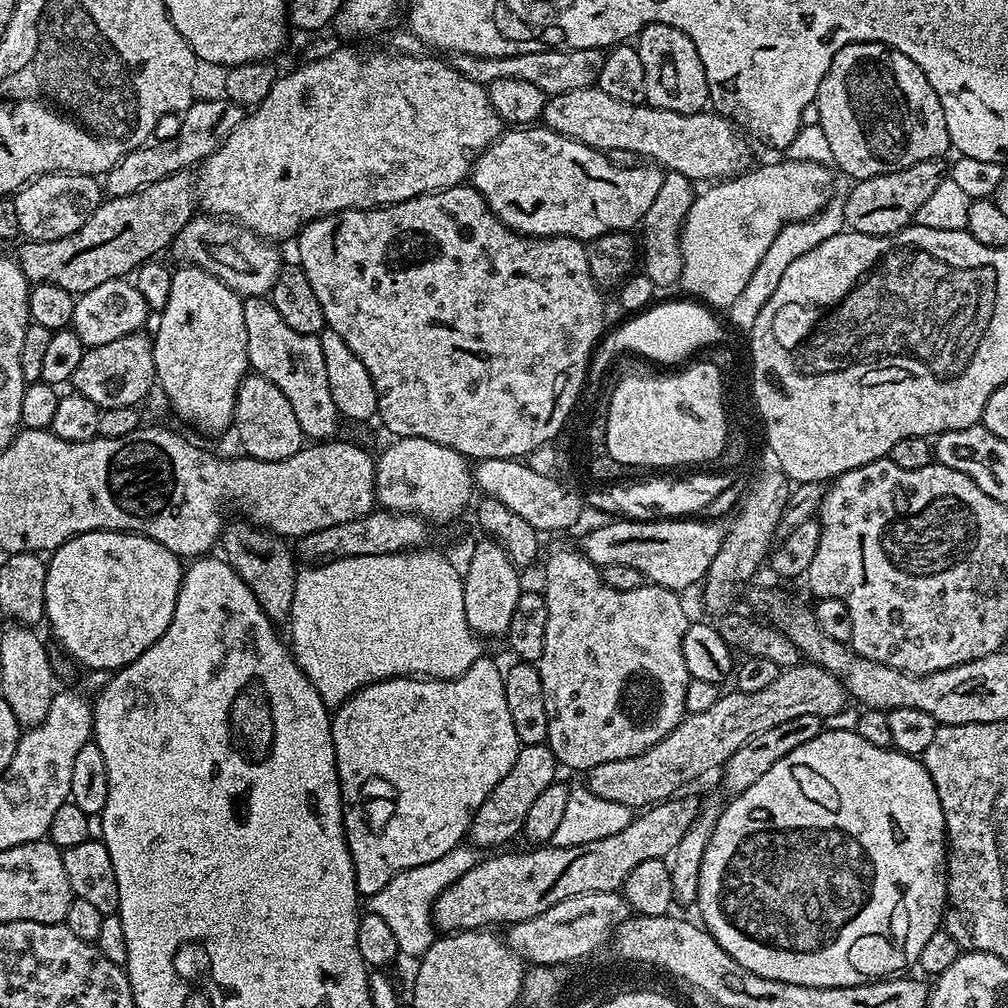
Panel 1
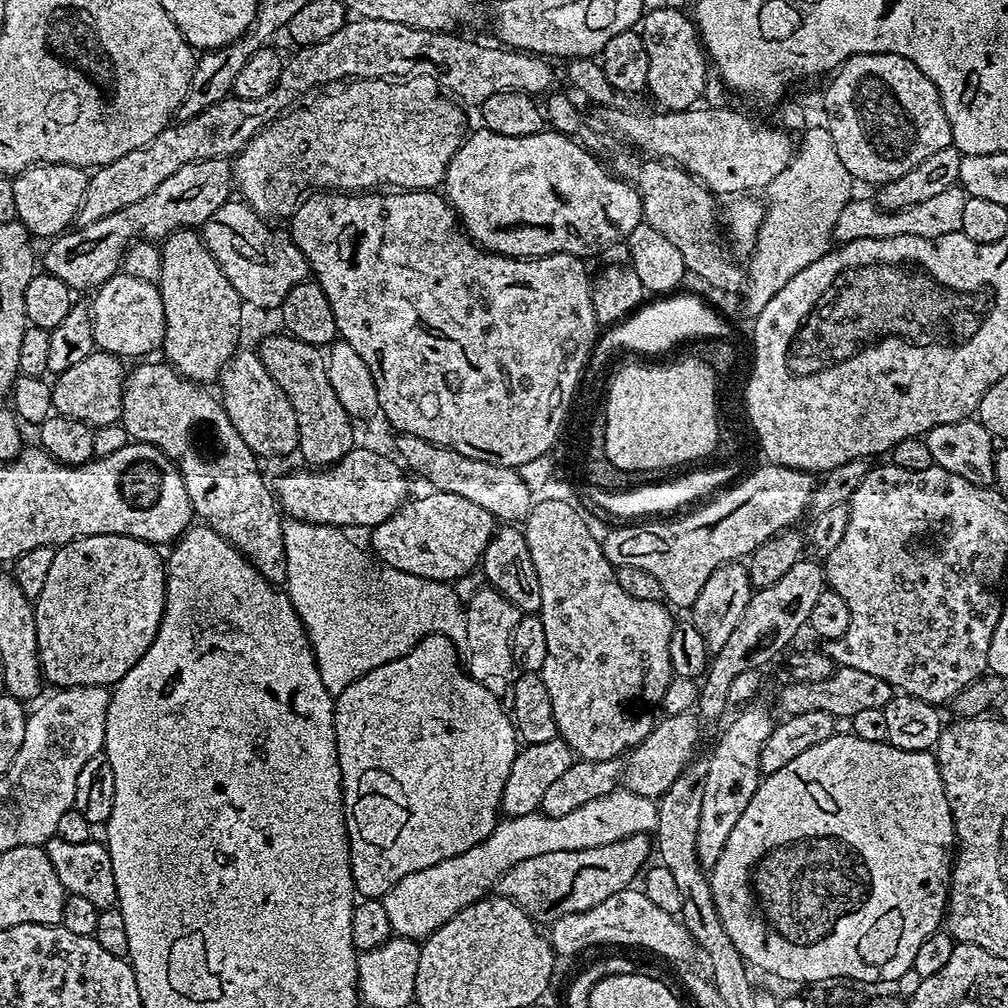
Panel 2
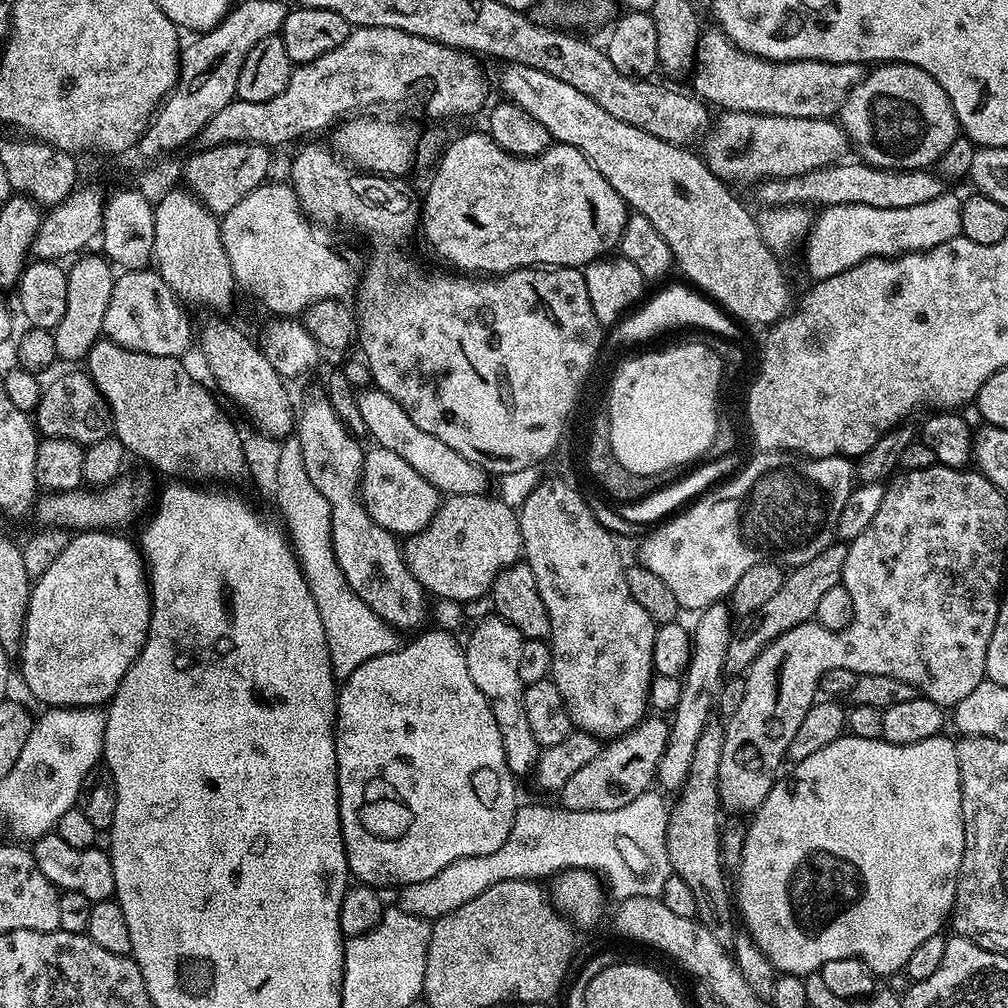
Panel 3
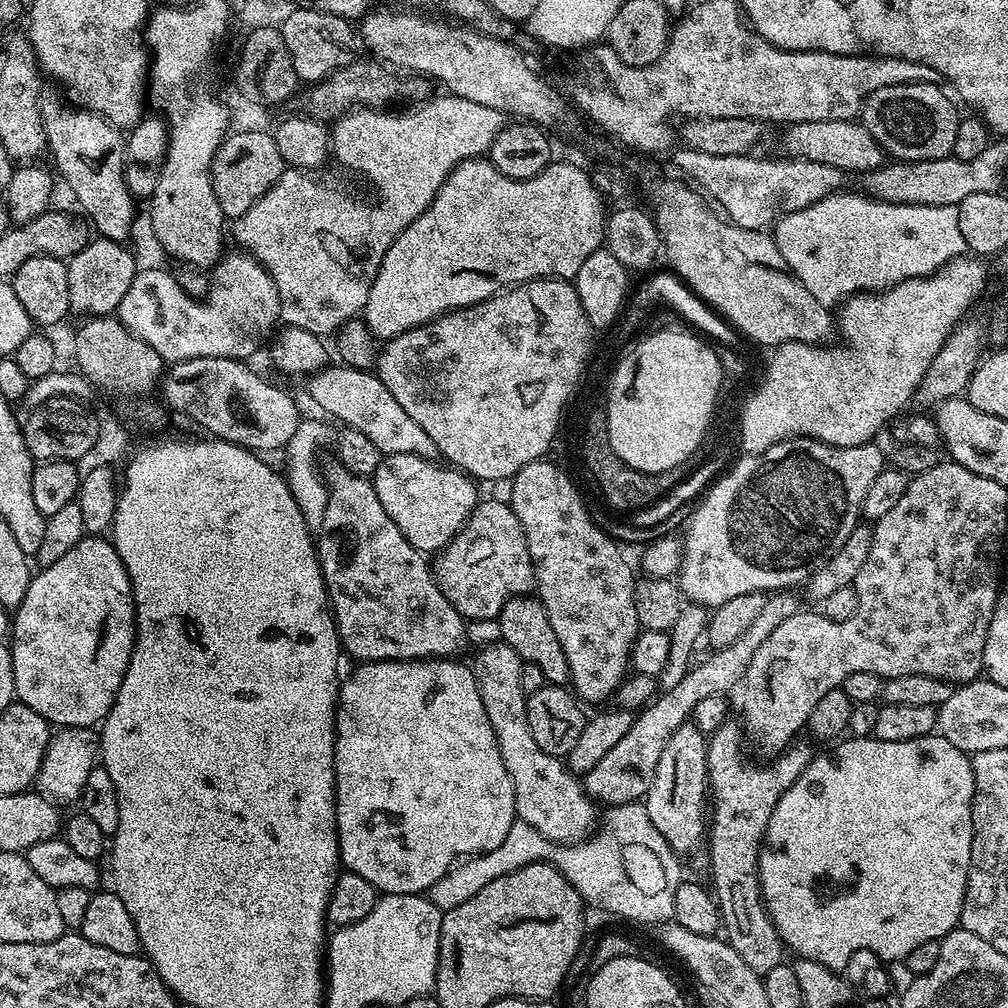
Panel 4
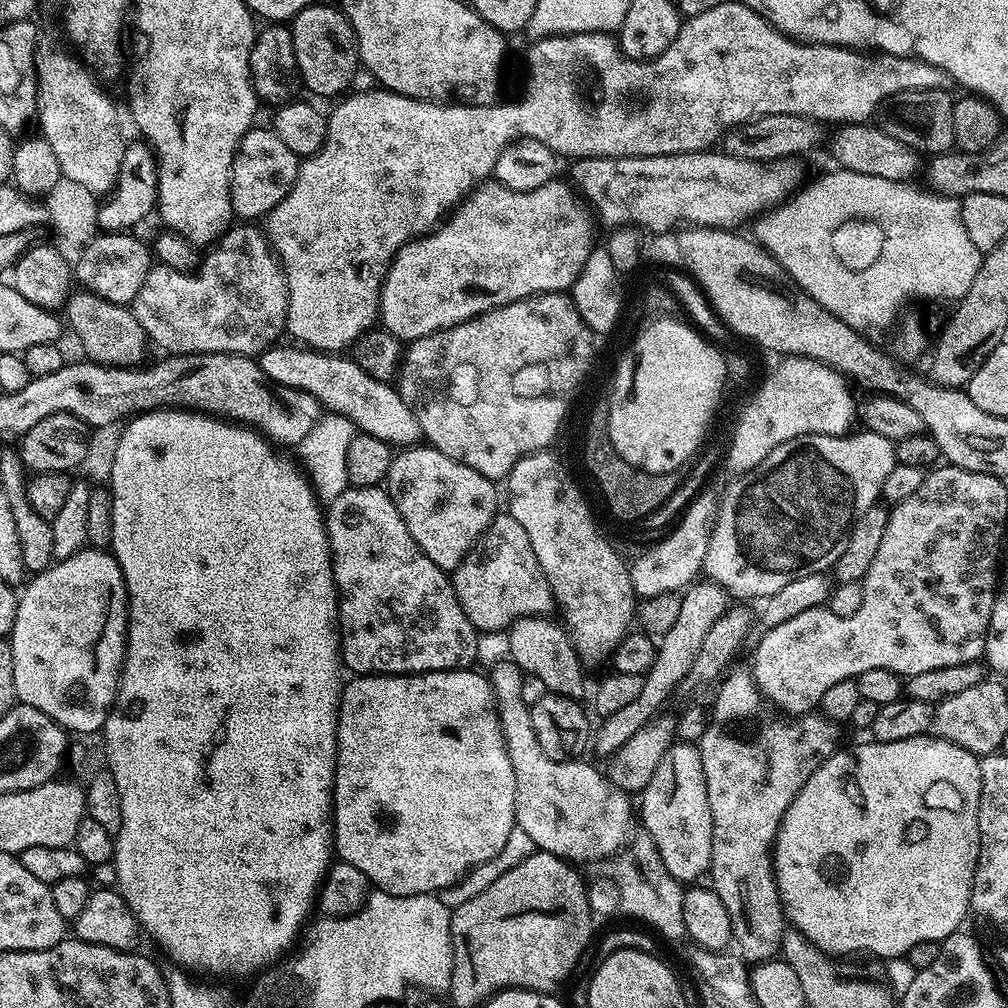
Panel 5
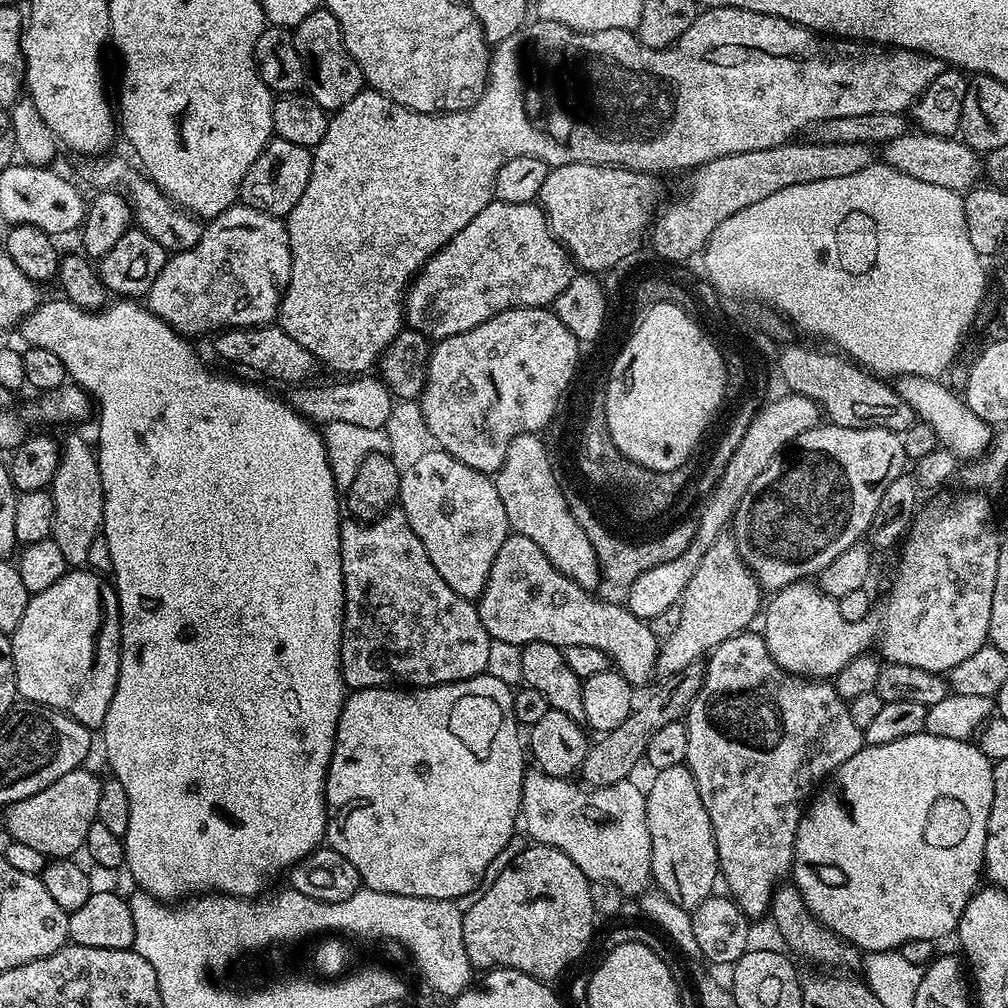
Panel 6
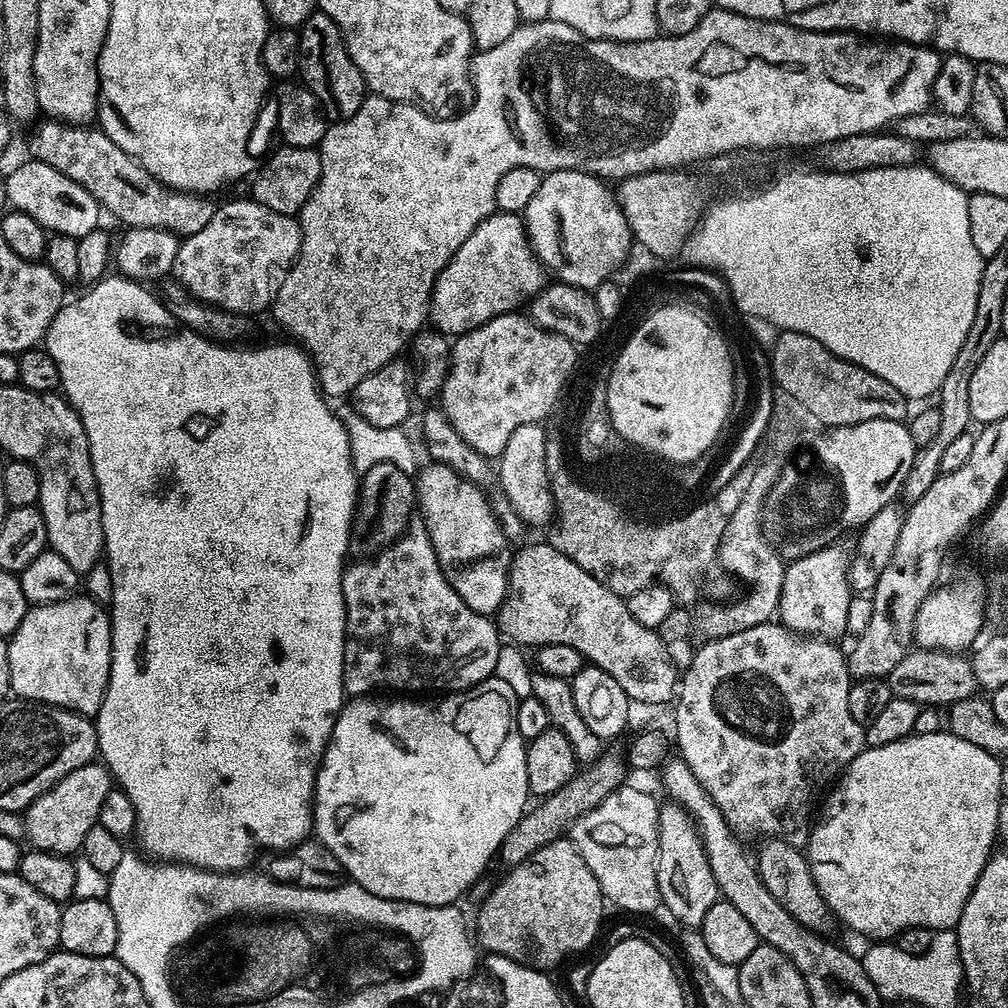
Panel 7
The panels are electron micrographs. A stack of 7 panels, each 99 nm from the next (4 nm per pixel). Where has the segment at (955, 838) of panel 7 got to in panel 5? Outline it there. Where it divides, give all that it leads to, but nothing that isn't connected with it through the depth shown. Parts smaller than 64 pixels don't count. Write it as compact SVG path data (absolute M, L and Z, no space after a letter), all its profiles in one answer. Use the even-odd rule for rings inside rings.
M935 734L902 738L902 742L867 743L856 744L853 748L841 747L824 765L814 770L806 786L798 790L798 798L794 798L790 810L784 815L780 833L776 836L776 885L787 921L823 951L841 954L840 952L864 952L869 948L874 955L884 956L883 958L907 957L910 946L915 946L917 942L945 940L970 916L974 870L980 857L980 760L970 750Z

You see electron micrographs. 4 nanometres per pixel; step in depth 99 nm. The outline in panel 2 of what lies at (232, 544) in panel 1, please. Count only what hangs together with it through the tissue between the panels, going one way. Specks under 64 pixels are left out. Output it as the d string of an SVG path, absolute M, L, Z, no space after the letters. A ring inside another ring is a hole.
M140 362L136 369L127 373L124 382L124 397L122 398L122 414L119 423L123 424L124 429L128 431L129 437L133 441L141 444L149 444L150 446L158 446L158 450L162 450L171 460L176 461L176 469L182 474L182 482L186 486L186 492L190 494L193 513L197 517L200 516L207 527L215 530L226 542L230 542L242 553L247 560L254 566L254 570L258 570L258 574L262 574L262 578L266 578L271 584L280 586L286 581L286 546L284 545L284 520L282 519L282 509L274 495L270 484L264 481L264 476L260 473L261 461L252 453L250 446L246 446L246 442L242 442L242 434L238 434L238 430L234 430L234 422L230 422L230 418L226 414L223 403L215 395L212 396L207 392L203 383L188 380L185 376L180 375L175 368L167 363L160 364L144 364L148 362Z

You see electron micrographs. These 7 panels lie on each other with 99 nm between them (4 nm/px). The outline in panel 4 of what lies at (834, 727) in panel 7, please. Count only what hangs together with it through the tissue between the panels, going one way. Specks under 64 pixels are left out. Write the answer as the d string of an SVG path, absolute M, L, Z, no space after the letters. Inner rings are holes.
M735 722L718 726L718 730L707 737L710 831L706 844L708 842L708 864L712 867L710 888L720 907L723 931L728 931L728 945L738 950L738 958L763 978L774 966L785 963L786 949L764 905L760 889L760 849L778 798L782 798L806 766L810 766L814 749L811 743L796 742L769 759L772 760L769 764L751 764L744 757L744 740L746 744L745 733Z

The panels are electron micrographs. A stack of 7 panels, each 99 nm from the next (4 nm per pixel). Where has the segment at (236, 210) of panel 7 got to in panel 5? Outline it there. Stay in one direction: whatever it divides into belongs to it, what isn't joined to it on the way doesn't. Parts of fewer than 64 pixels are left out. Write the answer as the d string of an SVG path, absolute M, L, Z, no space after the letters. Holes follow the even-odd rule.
M248 222L229 227L211 250L205 251L198 270L176 272L157 263L146 274L142 290L132 299L131 310L138 318L145 337L168 354L185 356L199 352L233 352L239 356L259 357L273 347L286 332L288 323L288 283L267 235Z

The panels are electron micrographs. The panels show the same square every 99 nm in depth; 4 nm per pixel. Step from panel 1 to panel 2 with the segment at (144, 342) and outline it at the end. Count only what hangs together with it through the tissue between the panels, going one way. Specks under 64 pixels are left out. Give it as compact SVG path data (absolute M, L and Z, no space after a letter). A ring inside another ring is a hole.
M93 350L82 362L59 373L52 384L52 407L59 415L85 420L93 429L117 423L122 414L122 398L126 379L125 361L108 352Z

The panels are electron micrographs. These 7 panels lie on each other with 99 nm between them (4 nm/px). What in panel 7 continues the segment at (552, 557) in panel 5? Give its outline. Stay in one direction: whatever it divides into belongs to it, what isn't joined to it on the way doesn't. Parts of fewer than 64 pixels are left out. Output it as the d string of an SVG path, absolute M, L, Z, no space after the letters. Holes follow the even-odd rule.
M543 423L518 426L506 442L506 450L498 458L500 464L500 488L503 499L518 514L525 525L540 528L543 524L551 525L554 520L552 489L546 470L546 446L548 433Z

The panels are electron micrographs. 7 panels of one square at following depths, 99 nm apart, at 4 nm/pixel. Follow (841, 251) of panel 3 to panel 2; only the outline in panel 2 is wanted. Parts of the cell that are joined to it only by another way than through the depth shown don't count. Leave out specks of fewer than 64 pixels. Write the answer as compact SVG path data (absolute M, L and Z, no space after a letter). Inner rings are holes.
M957 186L950 190L942 190L934 198L926 202L918 202L918 206L910 206L906 210L886 212L881 210L871 199L853 198L838 214L838 222L834 233L840 242L861 240L867 236L921 236L922 238L938 238L942 234L954 234L962 226L962 210L966 207L968 196L963 188Z

